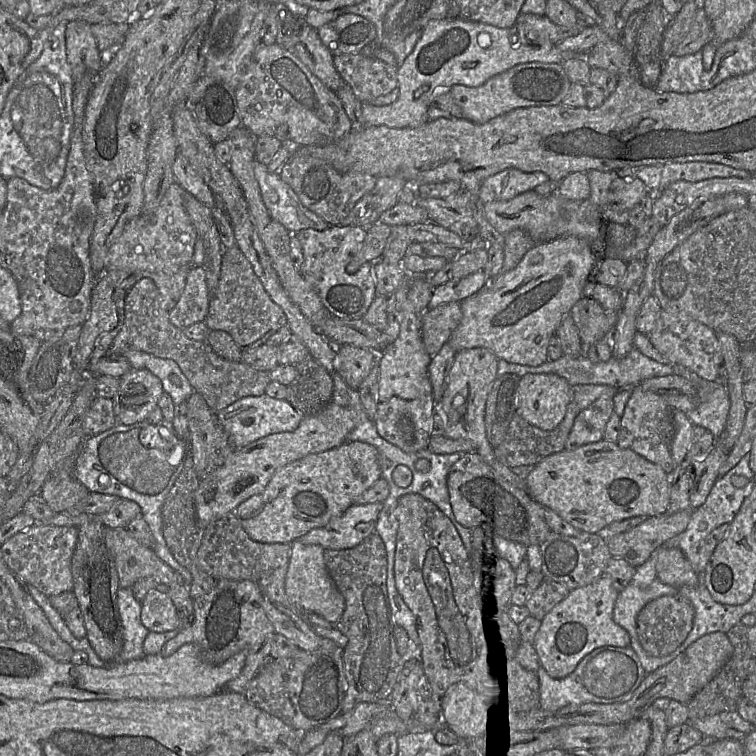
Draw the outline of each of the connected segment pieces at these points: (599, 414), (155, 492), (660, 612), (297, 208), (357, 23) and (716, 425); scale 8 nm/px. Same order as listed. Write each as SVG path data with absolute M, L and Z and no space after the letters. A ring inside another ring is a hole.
M601 397L595 400L576 416L565 449L573 450L604 439L606 424L613 413L612 397Z
M172 422L117 423L113 428L85 439L76 457L74 470L74 478L90 492L115 495L140 506L142 517L154 537L154 552L183 577L186 585L190 585L191 575L177 562L166 545L162 531L162 507L190 454L189 442L176 434Z
M677 594L665 595L648 603L638 614L637 633L643 649L654 657L664 657L676 651L693 627L695 609L691 602Z
M258 160L254 161L254 173L271 218L281 223L290 233L296 234L304 229L324 231L330 227L325 220L302 205L280 174L269 172L268 166Z
M341 14L317 31L333 56L359 54L364 46L374 42L377 37L373 23L356 14Z
M723 381L723 386L712 391L697 392L702 401L696 408L685 413L695 426L709 430L719 438L725 429L730 410L730 399Z

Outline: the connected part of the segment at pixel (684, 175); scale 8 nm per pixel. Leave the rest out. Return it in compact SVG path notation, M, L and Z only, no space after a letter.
M692 161L683 163L667 164L663 170L663 179L666 183L679 180L699 182L710 178L747 178L751 174L742 169L714 162Z

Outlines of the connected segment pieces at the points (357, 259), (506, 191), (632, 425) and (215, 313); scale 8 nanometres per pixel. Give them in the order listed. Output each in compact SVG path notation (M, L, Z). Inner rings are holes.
M375 222L366 231L367 234L362 248L353 256L346 267L348 274L355 274L366 262L374 264L381 259L391 233L391 226Z
M507 168L487 177L482 185L494 191L494 200L506 201L548 181L543 172L523 172L516 168Z
M639 386L634 387L621 418L617 440L619 446L633 450L647 460L661 466L666 473L672 473L677 466L670 452L670 444L675 431L673 411L663 395L644 390Z
M237 245L224 249L219 281L211 293L205 323L210 330L229 333L242 349L255 349L265 344L272 334L288 323L285 313L265 291Z

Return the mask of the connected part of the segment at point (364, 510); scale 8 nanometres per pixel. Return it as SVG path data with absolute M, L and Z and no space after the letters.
M382 503L353 504L324 527L311 529L300 537L304 544L316 544L324 549L350 549L375 531Z

